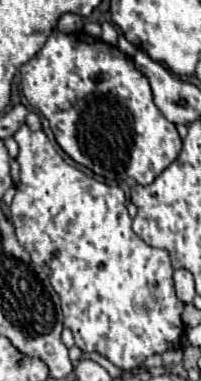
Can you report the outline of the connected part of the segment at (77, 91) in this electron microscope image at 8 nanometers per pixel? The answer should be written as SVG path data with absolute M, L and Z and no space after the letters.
M54 29L38 55L20 67L20 73L24 97L50 121L56 143L64 149L64 153L76 161L82 157L78 165L88 167L92 173L108 181L130 177L138 185L148 185L148 171L158 177L170 163L176 161L182 151L182 139L176 125L170 123L156 107L148 77L136 69L132 57L122 53L118 47L104 43L102 39L96 39L84 31L66 35Z

